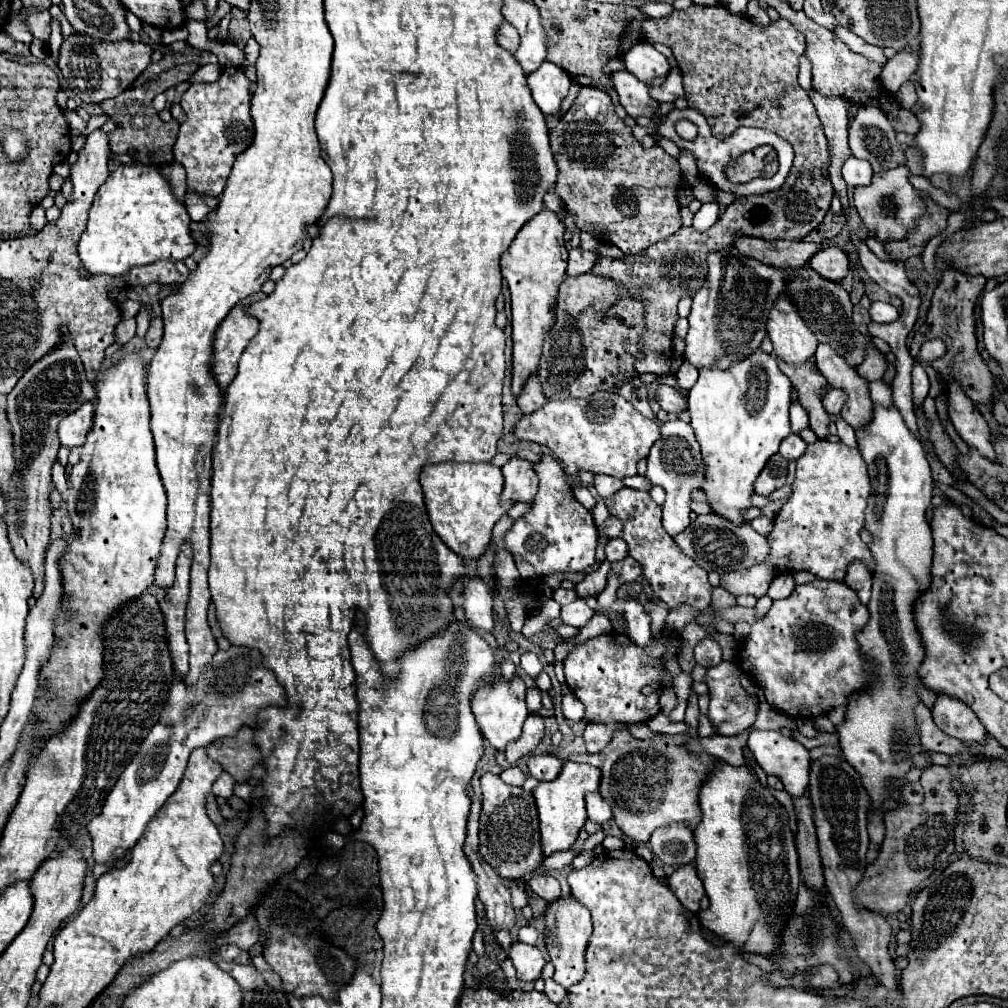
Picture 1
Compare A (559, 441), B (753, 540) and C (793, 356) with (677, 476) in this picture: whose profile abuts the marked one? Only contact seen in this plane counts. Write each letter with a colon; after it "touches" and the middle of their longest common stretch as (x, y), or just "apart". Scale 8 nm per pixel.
A: touches (655, 440)
B: touches (683, 531)
C: apart

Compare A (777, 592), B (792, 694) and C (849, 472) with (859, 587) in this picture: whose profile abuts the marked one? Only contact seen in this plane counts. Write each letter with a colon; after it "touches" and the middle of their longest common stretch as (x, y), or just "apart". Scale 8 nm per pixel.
A: apart
B: touches (855, 592)
C: touches (853, 560)

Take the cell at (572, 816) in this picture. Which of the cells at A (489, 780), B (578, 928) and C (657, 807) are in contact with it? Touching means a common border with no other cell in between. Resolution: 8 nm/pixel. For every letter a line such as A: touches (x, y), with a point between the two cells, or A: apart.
A: touches (538, 823)
B: apart
C: touches (589, 765)

